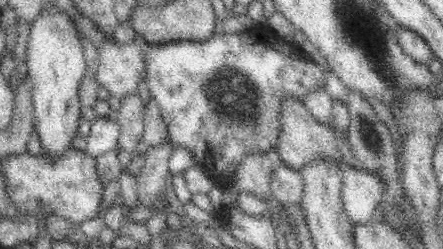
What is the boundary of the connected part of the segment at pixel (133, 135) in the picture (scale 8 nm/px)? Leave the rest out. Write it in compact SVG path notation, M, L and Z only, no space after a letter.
M137 95L124 96L121 98L120 107L112 113L118 124L118 146L128 154L134 151L136 143L143 139L142 109L144 102Z

